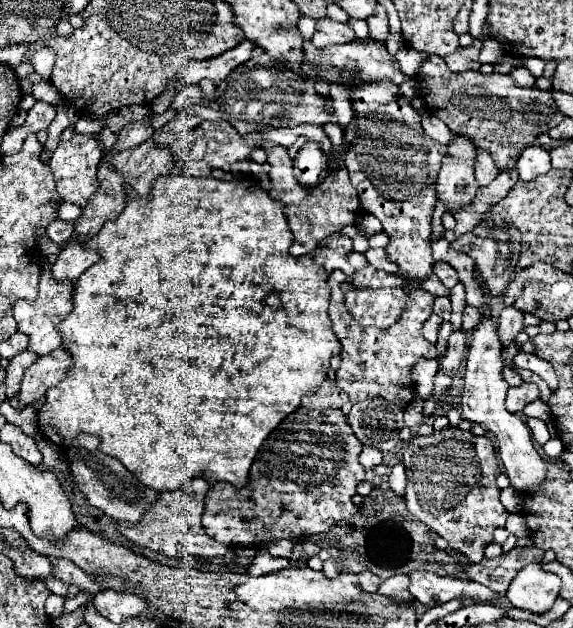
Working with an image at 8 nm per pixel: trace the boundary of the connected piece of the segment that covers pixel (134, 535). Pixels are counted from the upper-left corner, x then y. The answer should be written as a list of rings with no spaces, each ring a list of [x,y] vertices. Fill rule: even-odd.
[[[192,477],[190,481],[186,481],[176,491],[162,491],[158,495],[158,501],[152,503],[146,509],[140,523],[136,523],[136,525],[116,523],[120,535],[126,537],[128,541],[140,545],[140,547],[162,553],[166,557],[180,557],[184,553],[200,555],[200,557],[224,555],[228,551],[228,547],[214,541],[210,535],[206,535],[206,531],[204,531],[204,527],[200,523],[202,511],[204,511],[204,497],[208,493],[208,487],[210,487],[210,483],[204,477]]]

